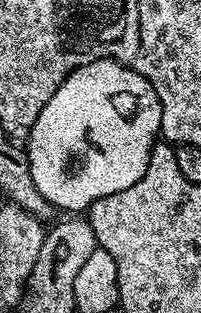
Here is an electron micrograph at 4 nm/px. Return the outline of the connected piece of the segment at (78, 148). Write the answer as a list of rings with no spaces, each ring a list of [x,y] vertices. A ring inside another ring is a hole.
[[[97,60],[80,66],[48,98],[48,106],[40,110],[40,118],[28,129],[30,141],[24,144],[30,173],[36,186],[49,204],[66,214],[78,214],[89,209],[92,202],[108,194],[120,194],[128,186],[136,186],[148,170],[150,155],[162,130],[162,107],[152,82],[139,74],[138,69],[126,62]]]

